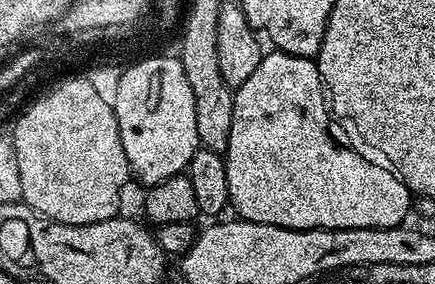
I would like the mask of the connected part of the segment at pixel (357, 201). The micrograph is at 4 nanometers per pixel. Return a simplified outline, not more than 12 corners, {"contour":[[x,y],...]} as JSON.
{"contour":[[265,53],[224,154],[245,222],[405,225],[414,195],[336,146],[315,61]]}

